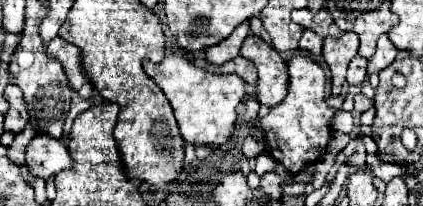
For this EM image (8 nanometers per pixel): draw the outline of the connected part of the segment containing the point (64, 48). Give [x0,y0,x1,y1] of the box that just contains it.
[45,36,93,98]

